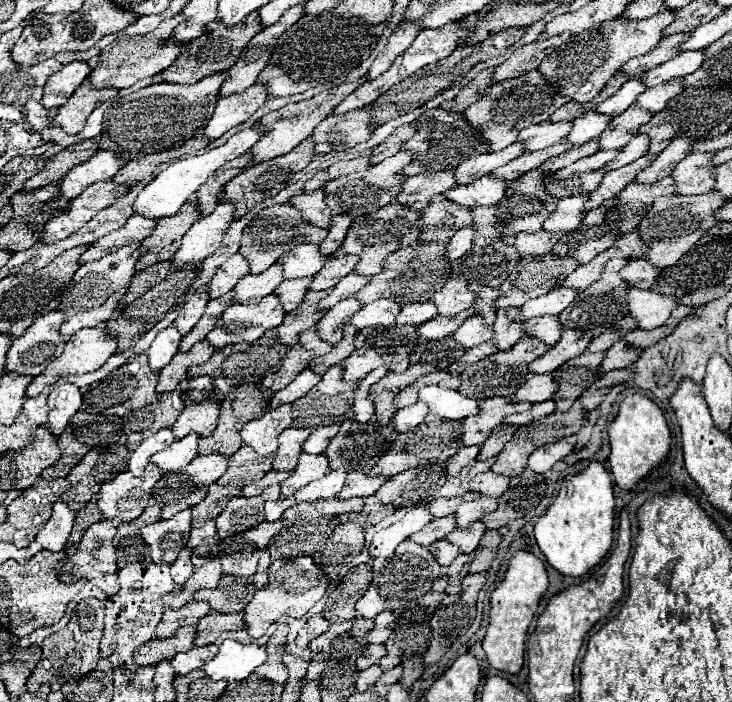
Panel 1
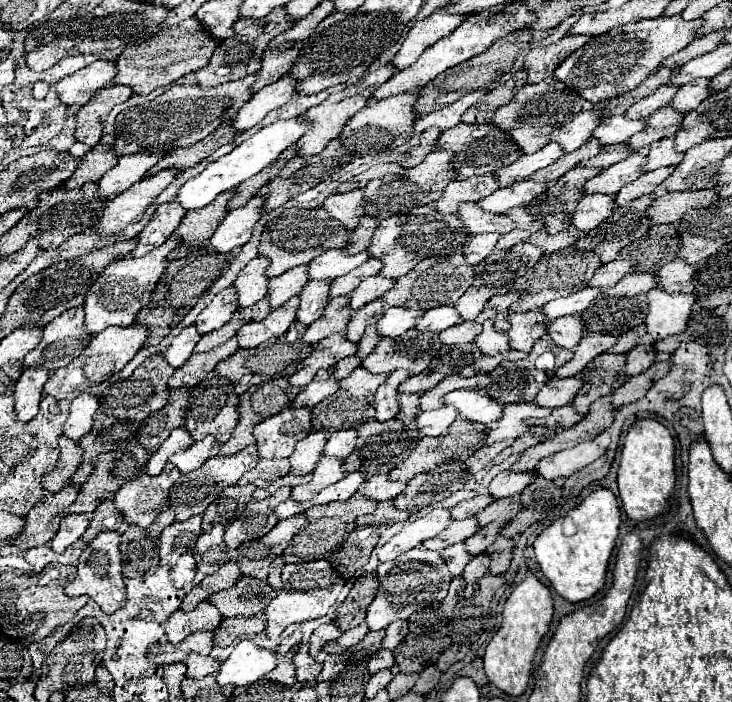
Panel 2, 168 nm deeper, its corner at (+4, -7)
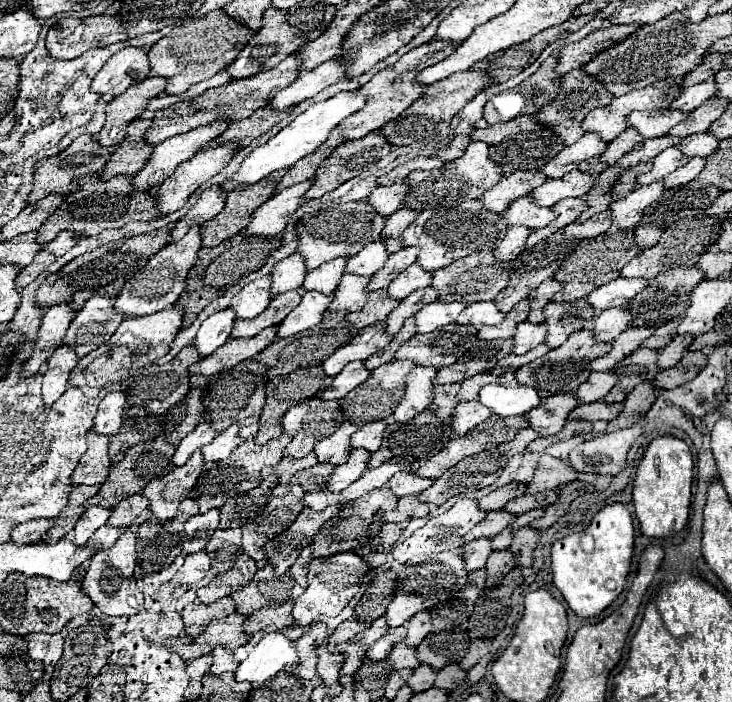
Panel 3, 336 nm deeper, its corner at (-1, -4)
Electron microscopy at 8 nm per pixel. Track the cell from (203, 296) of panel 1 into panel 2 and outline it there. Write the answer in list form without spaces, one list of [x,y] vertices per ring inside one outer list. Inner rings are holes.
[[[224,288],[220,290],[214,300],[198,314],[194,326],[200,328],[200,332],[212,332],[220,326],[224,326],[232,314],[236,312],[236,294],[234,288]]]

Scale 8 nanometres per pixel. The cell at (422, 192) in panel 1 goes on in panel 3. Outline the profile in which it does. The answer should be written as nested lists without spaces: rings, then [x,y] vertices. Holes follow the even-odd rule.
[[[515,171],[511,175],[505,175],[505,179],[497,187],[485,191],[481,201],[485,209],[493,213],[503,213],[509,203],[525,197],[527,193],[531,193],[531,189],[543,185],[545,179],[547,177],[541,171]]]

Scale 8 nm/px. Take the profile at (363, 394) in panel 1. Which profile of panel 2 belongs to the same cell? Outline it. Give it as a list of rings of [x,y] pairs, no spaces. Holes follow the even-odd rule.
[[[394,370],[392,374],[388,374],[388,380],[376,390],[374,396],[374,408],[376,408],[376,420],[386,422],[392,420],[398,412],[398,402],[396,402],[396,388],[400,382],[404,382],[410,374],[406,370]]]

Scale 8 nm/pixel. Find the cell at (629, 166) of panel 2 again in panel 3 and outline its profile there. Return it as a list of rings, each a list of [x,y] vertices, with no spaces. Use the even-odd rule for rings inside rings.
[[[669,147],[665,149],[663,153],[659,153],[653,161],[653,171],[651,173],[645,173],[645,175],[639,175],[639,183],[645,185],[645,183],[653,183],[653,181],[661,181],[665,175],[673,173],[675,169],[679,169],[681,165],[685,165],[689,159],[677,149],[677,147]]]

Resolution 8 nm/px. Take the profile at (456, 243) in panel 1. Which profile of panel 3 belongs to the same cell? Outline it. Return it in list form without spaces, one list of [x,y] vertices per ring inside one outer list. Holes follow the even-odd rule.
[[[507,225],[507,229],[503,231],[503,245],[499,245],[493,251],[503,251],[503,253],[499,253],[499,257],[503,261],[507,261],[507,259],[511,259],[527,249],[526,241],[531,232],[532,230],[525,226],[509,227]]]

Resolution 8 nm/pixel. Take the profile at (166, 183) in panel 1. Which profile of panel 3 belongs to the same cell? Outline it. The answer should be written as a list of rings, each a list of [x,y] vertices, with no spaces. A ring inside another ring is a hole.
[[[357,89],[357,91],[347,91],[347,93],[337,93],[335,97],[327,99],[327,101],[319,101],[315,105],[311,105],[305,113],[301,113],[299,117],[295,117],[287,127],[283,127],[269,143],[257,147],[241,165],[241,169],[233,175],[231,181],[223,183],[221,189],[223,191],[233,191],[237,187],[243,187],[243,185],[253,185],[257,181],[261,181],[263,177],[271,175],[273,171],[281,171],[281,169],[289,169],[295,161],[315,153],[319,149],[321,143],[325,143],[331,135],[331,131],[341,123],[345,121],[349,115],[357,113],[363,105],[367,103],[365,95]]]

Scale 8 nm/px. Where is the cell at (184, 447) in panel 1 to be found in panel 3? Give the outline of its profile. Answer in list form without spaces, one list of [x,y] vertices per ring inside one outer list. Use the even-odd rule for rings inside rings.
[[[231,425],[227,431],[219,433],[209,445],[205,445],[201,451],[203,451],[203,457],[205,461],[213,463],[213,461],[223,461],[229,457],[229,453],[233,453],[233,449],[241,443],[243,439],[239,437],[239,425]]]

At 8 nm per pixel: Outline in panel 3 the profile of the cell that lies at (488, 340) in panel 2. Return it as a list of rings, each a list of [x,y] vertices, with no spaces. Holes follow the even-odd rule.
[[[525,321],[523,325],[517,327],[517,335],[515,335],[515,347],[513,347],[513,353],[527,353],[529,349],[541,345],[545,341],[545,325],[541,323],[529,323]]]

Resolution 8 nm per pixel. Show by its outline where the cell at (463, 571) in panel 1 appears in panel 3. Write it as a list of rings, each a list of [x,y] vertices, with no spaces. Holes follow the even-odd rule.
[[[495,551],[487,559],[487,585],[497,585],[515,567],[517,557],[511,551]]]

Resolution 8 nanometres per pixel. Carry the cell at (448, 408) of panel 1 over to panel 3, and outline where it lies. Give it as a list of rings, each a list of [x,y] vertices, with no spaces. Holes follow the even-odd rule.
[[[485,385],[479,391],[479,401],[501,417],[525,415],[529,409],[541,405],[537,391],[525,385]]]

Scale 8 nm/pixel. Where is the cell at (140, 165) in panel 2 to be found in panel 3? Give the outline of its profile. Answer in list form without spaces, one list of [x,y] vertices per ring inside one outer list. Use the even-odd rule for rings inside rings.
[[[215,121],[213,125],[203,125],[185,135],[175,135],[159,143],[151,159],[145,163],[145,167],[131,177],[131,183],[137,189],[153,189],[155,185],[161,185],[169,175],[173,175],[177,165],[195,157],[201,149],[215,141],[227,127],[229,121]]]

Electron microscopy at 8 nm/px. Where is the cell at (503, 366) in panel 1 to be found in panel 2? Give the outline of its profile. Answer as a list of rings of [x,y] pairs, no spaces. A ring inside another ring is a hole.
[[[540,338],[540,340],[536,340],[534,348],[528,352],[526,358],[516,360],[516,362],[502,362],[500,366],[496,366],[496,368],[488,374],[494,382],[492,382],[490,386],[486,386],[486,388],[482,390],[482,394],[488,394],[488,396],[492,396],[494,400],[500,400],[500,402],[530,402],[530,400],[534,400],[534,396],[538,394],[538,390],[548,382],[548,378],[554,376],[554,370],[560,368],[562,364],[566,364],[570,358],[572,358],[572,352],[568,352],[568,350],[564,350],[564,348],[558,348],[558,346],[552,344],[552,340],[548,340],[548,338]],[[544,352],[550,352],[548,372],[546,372],[546,370],[544,370],[544,372],[538,370],[536,364],[534,364],[536,358],[538,358],[540,354],[544,354]]]

